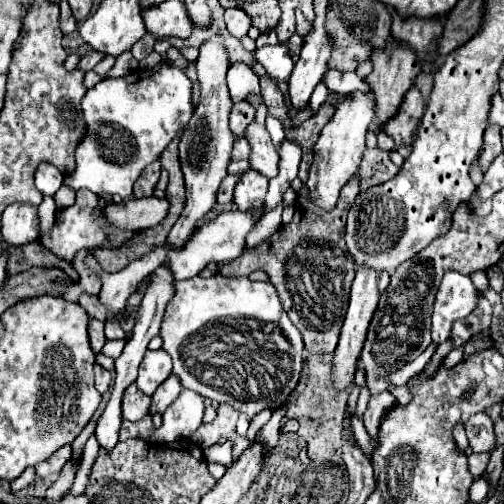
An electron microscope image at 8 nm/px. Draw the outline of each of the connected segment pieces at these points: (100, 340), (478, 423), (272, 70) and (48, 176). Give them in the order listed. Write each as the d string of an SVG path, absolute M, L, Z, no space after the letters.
M91 318L91 322L89 322L89 340L91 340L91 348L93 348L93 352L99 352L99 350L103 348L103 344L107 342L103 328L105 328L105 324L103 324L101 320Z
M475 414L465 422L467 438L471 442L473 452L491 452L495 448L495 432L493 422L487 414Z
M275 44L255 50L257 60L265 66L267 74L277 82L287 82L289 72L293 72L293 60L289 56L287 44Z
M41 164L35 172L35 186L41 194L53 196L63 184L63 174L53 164Z

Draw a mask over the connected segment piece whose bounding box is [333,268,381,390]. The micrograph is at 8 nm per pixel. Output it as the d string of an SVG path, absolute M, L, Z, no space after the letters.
M355 268L355 280L353 280L353 286L351 286L351 298L349 298L349 310L347 310L347 316L345 316L345 322L343 322L343 328L341 328L341 338L339 338L339 346L335 350L335 358L333 358L333 386L337 390L345 388L353 374L355 374L355 368L357 368L357 358L361 354L361 348L363 348L363 342L365 342L365 336L367 336L367 328L369 328L369 322L373 318L373 312L377 310L377 302L379 302L379 288L377 288L377 282L379 282L379 276L377 272L373 272L373 268Z

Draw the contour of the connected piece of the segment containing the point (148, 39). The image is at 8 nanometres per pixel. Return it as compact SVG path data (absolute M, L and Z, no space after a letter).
M145 34L145 38L141 38L137 44L133 44L133 48L131 48L131 54L137 58L137 60L143 60L147 54L151 54L153 52L153 46L155 46L155 36L151 36L151 34Z

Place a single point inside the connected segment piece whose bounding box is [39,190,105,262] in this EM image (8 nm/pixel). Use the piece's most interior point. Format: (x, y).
(76, 231)

